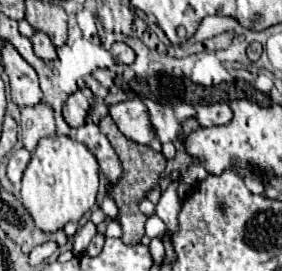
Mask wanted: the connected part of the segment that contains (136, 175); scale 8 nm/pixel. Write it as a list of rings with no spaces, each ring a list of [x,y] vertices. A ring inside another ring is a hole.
[[[110,116],[102,118],[100,130],[102,130],[102,134],[110,140],[110,144],[114,146],[114,150],[116,150],[120,162],[122,162],[122,168],[124,168],[122,180],[120,180],[120,182],[112,188],[112,192],[110,192],[110,198],[114,198],[114,202],[116,202],[116,206],[118,206],[118,210],[120,210],[120,226],[122,226],[122,230],[124,230],[122,242],[126,242],[126,244],[138,244],[138,242],[142,240],[142,236],[144,236],[144,224],[146,224],[146,220],[148,220],[148,218],[142,216],[142,212],[138,210],[138,204],[140,204],[140,200],[154,188],[154,184],[158,182],[160,174],[162,174],[164,168],[166,168],[166,158],[164,158],[160,152],[152,150],[150,146],[142,146],[142,144],[136,144],[136,142],[128,140],[128,138],[116,128],[116,124],[114,124],[114,120],[112,120]]]

